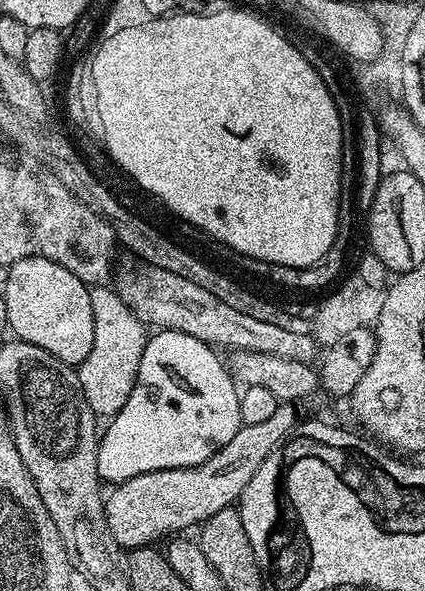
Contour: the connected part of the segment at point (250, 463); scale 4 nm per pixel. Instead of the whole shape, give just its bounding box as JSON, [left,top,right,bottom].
[103,403,297,550]

